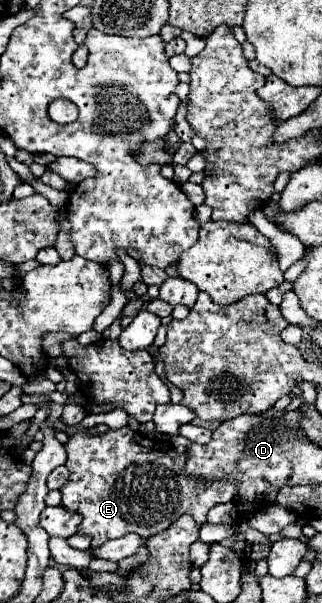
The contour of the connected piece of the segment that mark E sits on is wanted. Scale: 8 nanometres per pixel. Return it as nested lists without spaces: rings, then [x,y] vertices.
[[[40,401],[38,407],[48,407],[48,423],[60,431],[74,431],[64,445],[70,469],[68,483],[60,489],[62,505],[82,515],[78,533],[92,539],[92,549],[98,549],[108,539],[124,537],[126,533],[138,533],[152,537],[168,529],[178,517],[192,515],[196,523],[206,521],[206,513],[220,503],[228,503],[236,495],[236,485],[230,481],[210,483],[196,477],[182,475],[186,455],[178,455],[168,443],[162,445],[132,431],[128,425],[122,429],[108,429],[104,435],[92,435],[90,427],[64,425],[62,405],[54,401]]]

